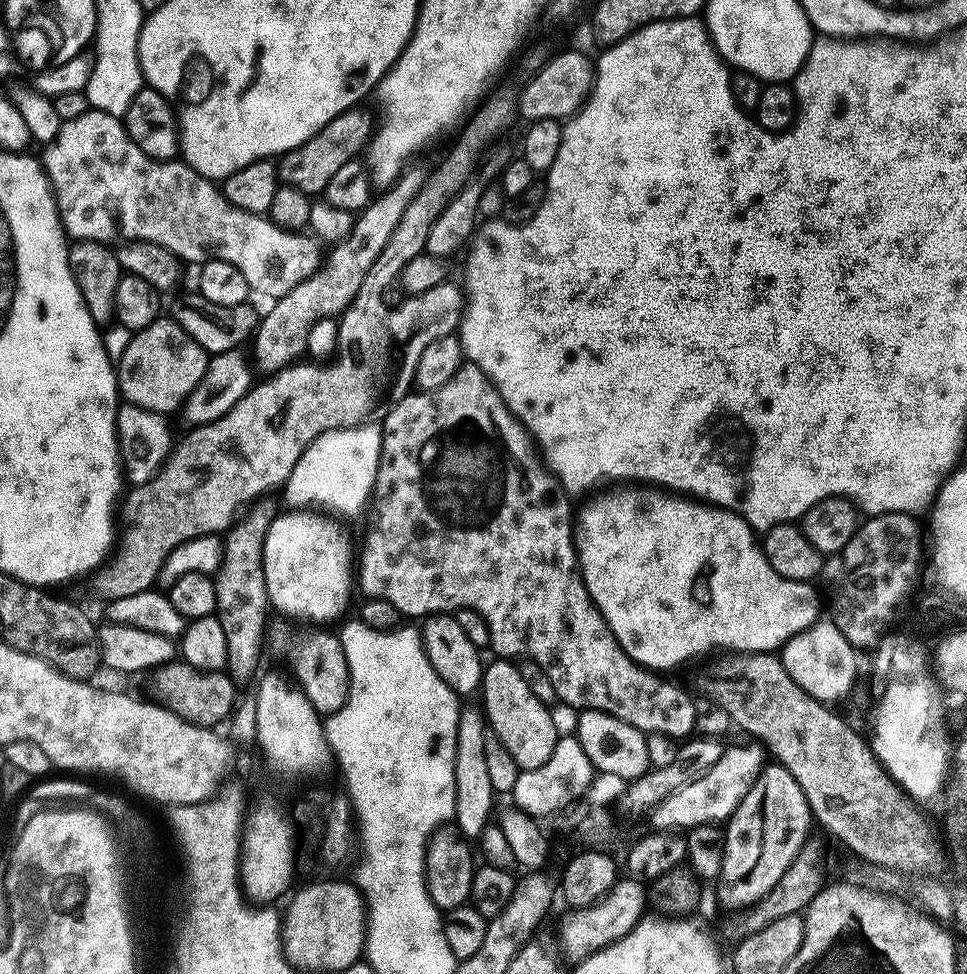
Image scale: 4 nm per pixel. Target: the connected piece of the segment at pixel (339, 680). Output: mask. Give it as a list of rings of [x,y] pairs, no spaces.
[[[312,626],[309,632],[292,632],[284,640],[284,656],[292,667],[292,676],[300,683],[299,691],[312,706],[313,713],[337,712],[348,697],[348,663],[340,637],[335,631],[319,632]]]

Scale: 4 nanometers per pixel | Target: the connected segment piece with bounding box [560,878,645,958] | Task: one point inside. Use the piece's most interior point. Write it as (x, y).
(584, 930)

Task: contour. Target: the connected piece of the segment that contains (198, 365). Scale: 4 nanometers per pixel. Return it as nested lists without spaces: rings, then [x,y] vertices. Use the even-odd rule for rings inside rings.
[[[158,318],[141,332],[132,333],[129,345],[126,346],[125,353],[122,354],[115,369],[119,395],[127,403],[139,408],[172,414],[175,408],[176,411],[183,409],[188,395],[196,389],[204,376],[204,371],[208,369],[209,359],[209,353],[205,352],[202,346],[198,346],[198,342],[194,342],[194,338],[190,338],[190,334],[186,334],[186,330],[182,330],[182,326],[177,324],[175,319]]]

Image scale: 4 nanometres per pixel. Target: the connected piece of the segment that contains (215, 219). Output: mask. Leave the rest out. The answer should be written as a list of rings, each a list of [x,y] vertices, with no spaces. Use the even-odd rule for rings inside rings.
[[[90,110],[82,114],[82,118],[63,121],[59,134],[43,152],[42,167],[48,183],[52,185],[52,195],[56,198],[56,208],[60,212],[60,223],[73,241],[113,242],[121,238],[125,241],[148,240],[152,244],[169,248],[181,261],[193,260],[196,266],[205,260],[230,262],[230,266],[238,266],[238,270],[242,270],[253,293],[261,292],[271,298],[285,296],[293,286],[301,284],[321,267],[321,245],[311,235],[302,236],[306,234],[287,230],[259,212],[247,212],[234,206],[213,181],[207,180],[186,163],[152,160],[142,150],[138,150],[119,116]]]

